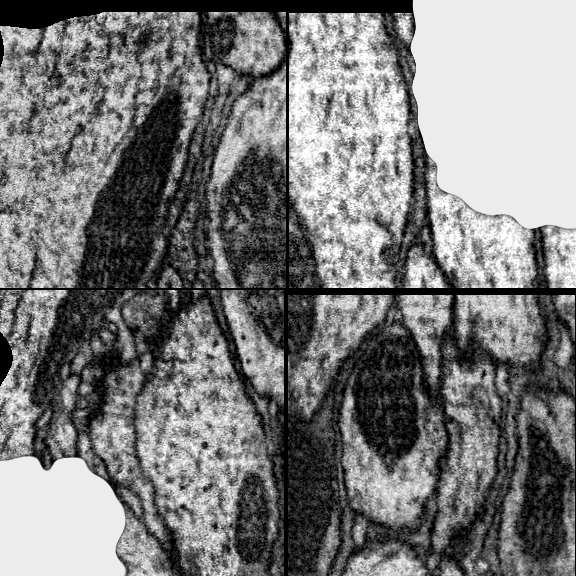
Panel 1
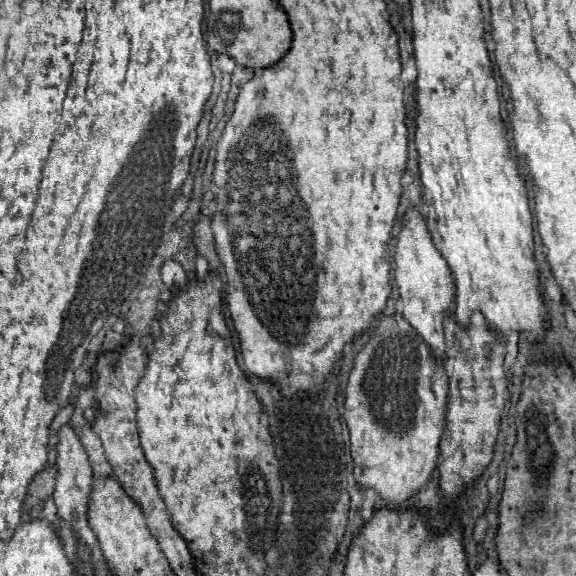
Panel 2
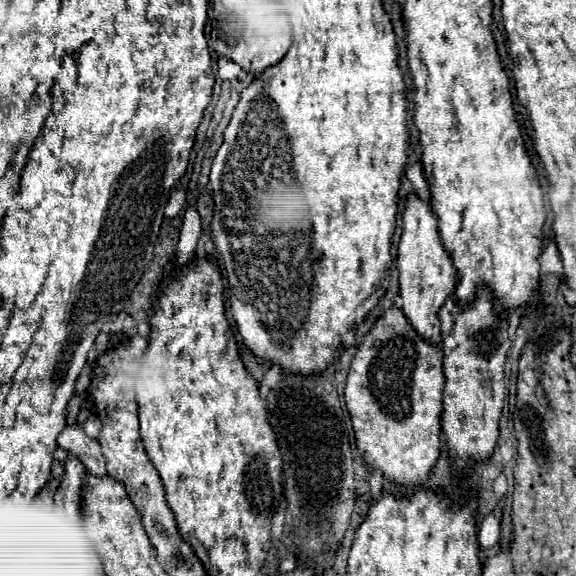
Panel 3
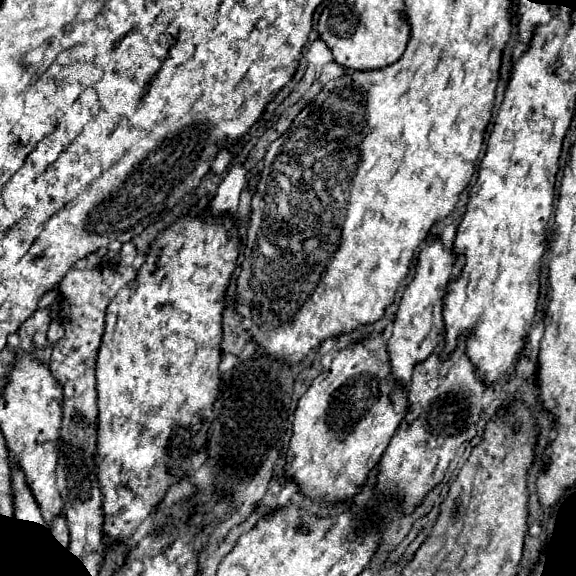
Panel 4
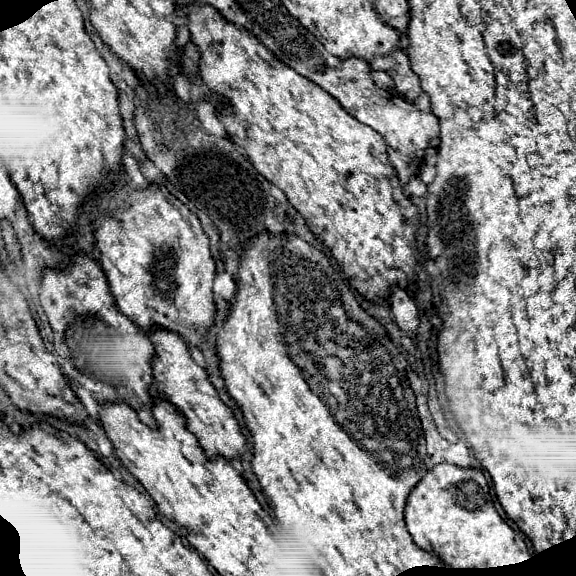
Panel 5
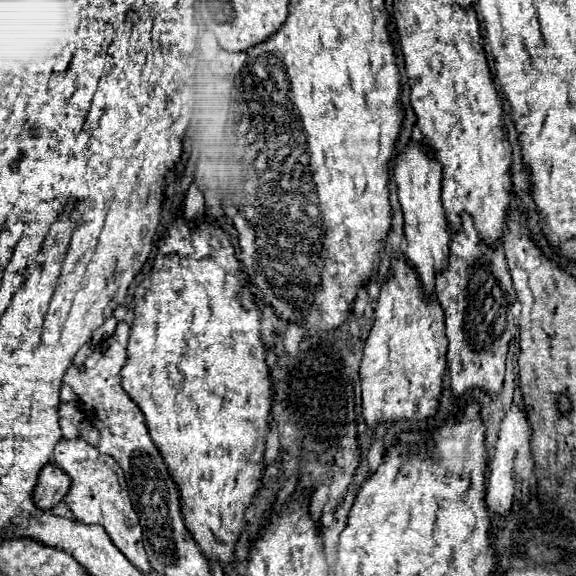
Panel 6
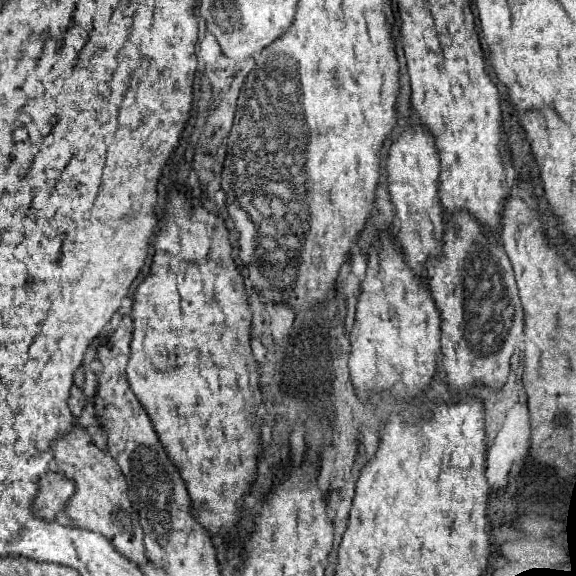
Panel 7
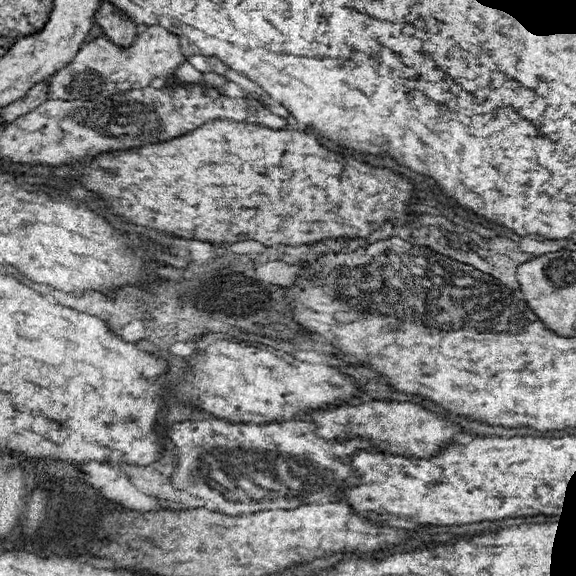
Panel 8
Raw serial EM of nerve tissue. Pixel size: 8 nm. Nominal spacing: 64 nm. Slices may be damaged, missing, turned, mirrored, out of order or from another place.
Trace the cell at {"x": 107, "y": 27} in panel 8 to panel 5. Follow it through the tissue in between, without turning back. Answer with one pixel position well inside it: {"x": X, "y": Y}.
{"x": 390, "y": 5}

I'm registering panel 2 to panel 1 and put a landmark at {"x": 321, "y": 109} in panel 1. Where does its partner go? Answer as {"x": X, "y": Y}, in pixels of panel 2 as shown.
{"x": 319, "y": 102}

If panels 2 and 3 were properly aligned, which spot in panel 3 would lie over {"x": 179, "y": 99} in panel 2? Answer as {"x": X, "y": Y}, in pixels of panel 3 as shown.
{"x": 182, "y": 100}

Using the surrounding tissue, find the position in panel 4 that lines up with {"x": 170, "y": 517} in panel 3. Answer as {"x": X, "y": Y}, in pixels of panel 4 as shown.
{"x": 87, "y": 439}

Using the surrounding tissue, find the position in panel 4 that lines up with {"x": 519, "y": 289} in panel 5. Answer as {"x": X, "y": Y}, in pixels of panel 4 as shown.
{"x": 155, "y": 102}

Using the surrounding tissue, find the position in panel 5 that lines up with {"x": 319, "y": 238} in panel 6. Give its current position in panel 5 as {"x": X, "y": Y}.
{"x": 293, "y": 344}

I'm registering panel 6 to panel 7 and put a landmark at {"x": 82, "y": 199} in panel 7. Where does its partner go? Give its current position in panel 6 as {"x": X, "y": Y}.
{"x": 87, "y": 195}

